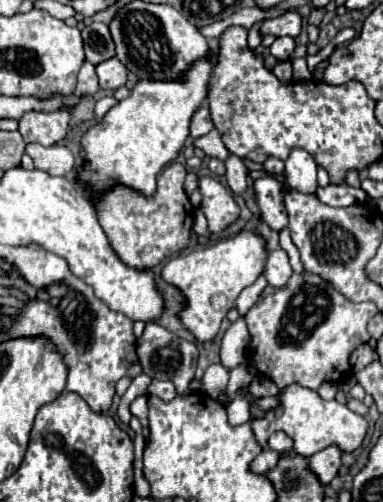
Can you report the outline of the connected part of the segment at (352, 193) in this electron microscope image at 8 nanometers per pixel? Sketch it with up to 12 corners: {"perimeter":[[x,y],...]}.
{"perimeter":[[350,185],[318,187],[316,197],[332,207],[366,203]]}

